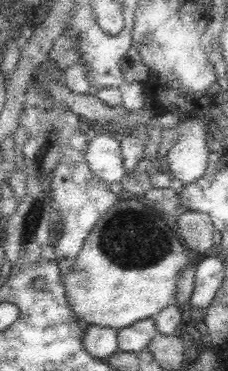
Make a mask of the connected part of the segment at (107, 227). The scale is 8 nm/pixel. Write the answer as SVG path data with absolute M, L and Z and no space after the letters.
M117 199L97 221L71 271L62 277L67 303L78 319L88 325L120 330L141 319L155 320L159 311L174 302L179 275L190 267L189 251L177 239L179 236L173 223L165 223L157 212L135 199Z

